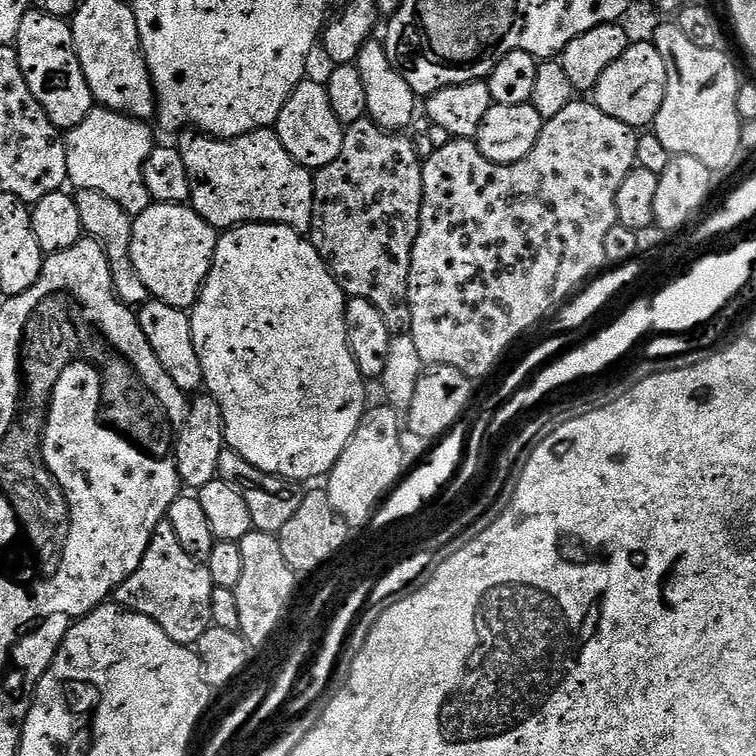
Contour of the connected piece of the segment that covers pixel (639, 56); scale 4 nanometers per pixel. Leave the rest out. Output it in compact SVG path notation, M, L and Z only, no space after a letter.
M632 42L622 58L618 58L614 66L606 66L606 74L598 78L594 89L594 102L599 108L606 110L610 118L618 118L618 122L626 122L634 129L644 130L655 121L664 101L667 85L668 67L662 54L658 54L651 42Z

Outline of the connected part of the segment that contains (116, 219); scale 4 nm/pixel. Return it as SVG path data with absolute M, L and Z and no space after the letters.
M82 189L75 193L78 215L82 218L84 236L98 241L104 248L106 262L110 262L110 278L114 282L116 296L129 306L139 306L149 300L146 282L138 278L138 270L134 270L134 258L130 258L130 242L132 241L132 221L134 217L108 198L106 194L96 190Z

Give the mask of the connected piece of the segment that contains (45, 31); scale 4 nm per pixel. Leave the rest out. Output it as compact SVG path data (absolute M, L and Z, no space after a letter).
M29 10L22 18L22 26L18 26L14 47L26 86L30 86L30 94L34 94L42 110L46 110L50 122L61 130L78 127L93 110L94 101L86 74L82 74L78 62L71 23L58 16Z

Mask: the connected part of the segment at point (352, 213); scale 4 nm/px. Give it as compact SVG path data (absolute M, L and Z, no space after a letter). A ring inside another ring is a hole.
M370 118L347 125L342 150L330 166L315 173L314 210L310 239L326 262L332 277L345 297L366 298L386 318L386 326L394 334L404 334L412 327L408 305L410 262L422 214L422 156L400 132L387 132Z

